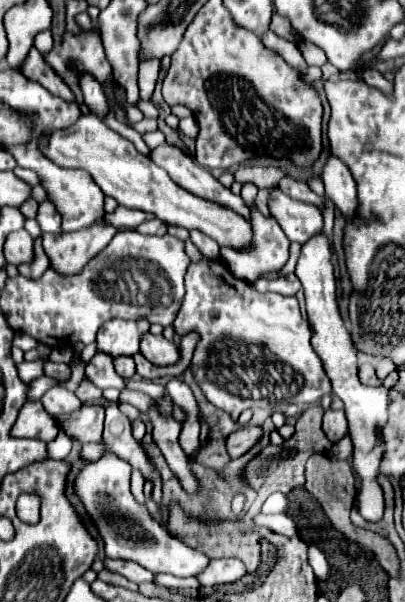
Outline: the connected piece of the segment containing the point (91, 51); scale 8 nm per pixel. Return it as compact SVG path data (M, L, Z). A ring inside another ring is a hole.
M82 31L80 35L66 33L62 43L56 43L54 49L44 55L44 59L68 83L68 87L76 93L76 99L80 103L82 113L88 113L88 107L84 105L84 99L80 95L78 75L90 73L100 83L112 75L112 67L104 55L104 47L102 47L102 39L100 39L98 31L92 31L92 33ZM68 59L74 59L76 69L68 69Z

